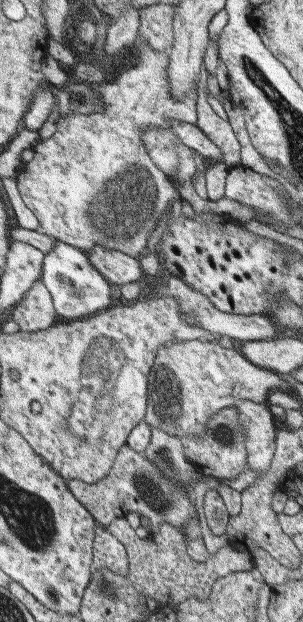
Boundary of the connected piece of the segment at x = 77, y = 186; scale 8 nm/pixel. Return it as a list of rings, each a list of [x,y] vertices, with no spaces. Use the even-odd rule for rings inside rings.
[[[136,41],[138,64],[126,69],[115,83],[102,83],[100,93],[106,101],[104,113],[84,113],[68,115],[58,122],[56,133],[36,145],[36,157],[24,164],[18,181],[26,203],[40,218],[44,233],[54,236],[59,241],[92,251],[95,247],[106,246],[127,255],[139,258],[150,251],[150,235],[158,231],[162,213],[170,203],[182,199],[178,186],[153,160],[149,148],[145,146],[145,131],[150,126],[170,128],[171,121],[199,123],[199,90],[177,101],[173,96],[169,67],[171,56],[158,51],[150,43]]]

